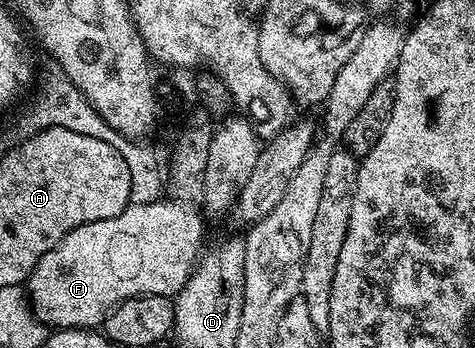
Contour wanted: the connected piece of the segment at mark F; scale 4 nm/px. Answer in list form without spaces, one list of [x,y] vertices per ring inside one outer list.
[[[162,197],[150,205],[129,203],[118,217],[83,223],[66,233],[37,261],[26,280],[26,295],[36,318],[45,325],[53,323],[51,326],[56,329],[96,329],[103,324],[112,308],[136,295],[179,295],[205,246],[204,219],[200,216],[201,208],[197,207],[191,202],[171,197]]]

